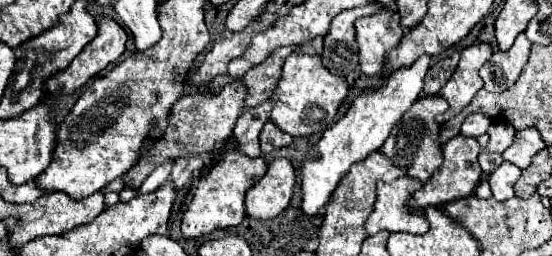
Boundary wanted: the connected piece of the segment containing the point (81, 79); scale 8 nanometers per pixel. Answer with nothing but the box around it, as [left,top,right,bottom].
[45,17,127,95]

